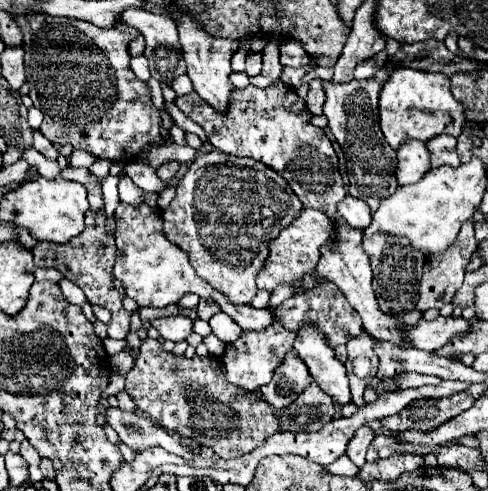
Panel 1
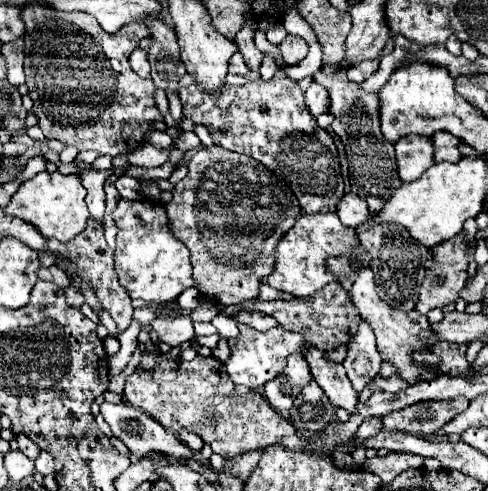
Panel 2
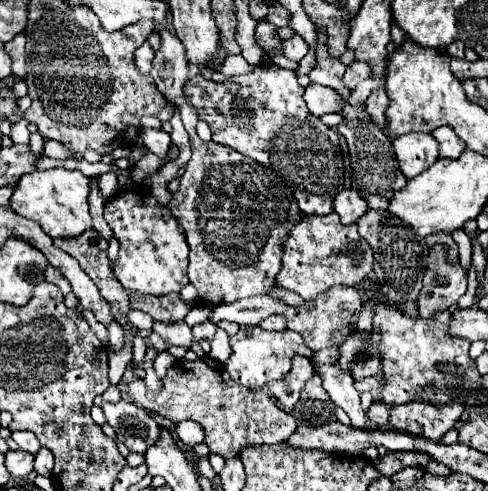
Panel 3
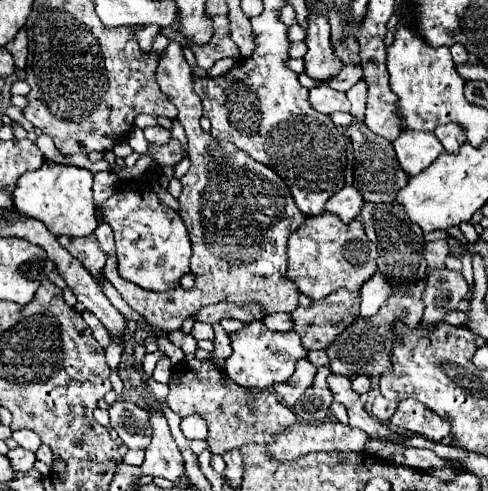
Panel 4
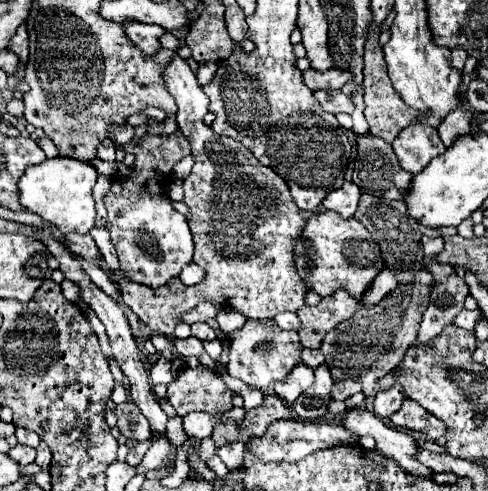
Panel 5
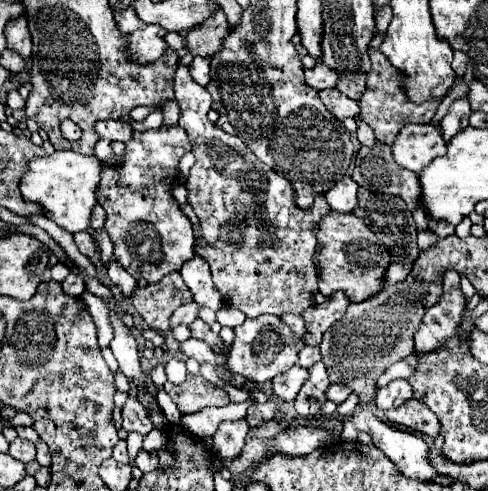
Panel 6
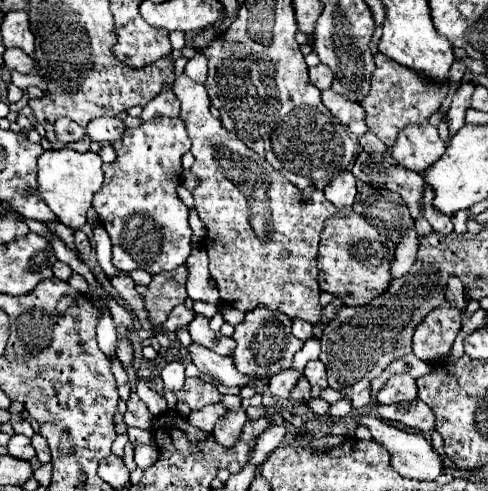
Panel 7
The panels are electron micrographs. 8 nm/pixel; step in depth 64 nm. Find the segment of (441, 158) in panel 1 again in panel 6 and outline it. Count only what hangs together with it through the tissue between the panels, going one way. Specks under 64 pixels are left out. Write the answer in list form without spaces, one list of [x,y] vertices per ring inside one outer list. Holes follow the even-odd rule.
[[[466,98],[452,102],[448,114],[446,114],[446,116],[442,118],[442,122],[440,122],[442,138],[444,138],[446,142],[450,142],[460,130],[468,128],[468,124],[470,124],[468,118],[470,118],[470,114],[472,114],[472,110],[470,110],[470,104],[468,104]]]

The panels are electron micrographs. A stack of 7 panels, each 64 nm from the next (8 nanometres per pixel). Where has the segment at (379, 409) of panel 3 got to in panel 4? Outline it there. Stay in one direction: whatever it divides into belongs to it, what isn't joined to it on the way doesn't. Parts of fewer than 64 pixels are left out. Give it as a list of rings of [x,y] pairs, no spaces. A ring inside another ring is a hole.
[[[378,394],[378,396],[374,398],[374,404],[372,404],[370,414],[372,414],[376,420],[380,420],[380,422],[388,422],[390,416],[392,416],[392,412],[396,410],[396,406],[398,406],[396,400],[388,400],[388,398],[384,398],[384,396]]]

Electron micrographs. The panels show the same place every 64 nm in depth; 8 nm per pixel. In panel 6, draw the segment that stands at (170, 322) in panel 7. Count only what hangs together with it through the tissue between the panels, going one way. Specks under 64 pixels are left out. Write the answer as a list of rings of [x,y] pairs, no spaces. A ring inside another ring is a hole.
[[[196,302],[180,306],[180,308],[172,314],[172,318],[170,318],[170,326],[178,326],[178,324],[192,324],[192,322],[198,318],[198,310],[200,310],[200,306],[198,306]]]

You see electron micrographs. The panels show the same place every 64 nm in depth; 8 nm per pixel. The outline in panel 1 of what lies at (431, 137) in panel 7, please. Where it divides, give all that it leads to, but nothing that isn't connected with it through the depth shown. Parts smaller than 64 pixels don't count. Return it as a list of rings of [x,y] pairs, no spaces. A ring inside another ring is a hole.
[[[408,140],[398,150],[398,166],[396,180],[400,186],[418,182],[430,170],[430,156],[426,144],[420,140]]]

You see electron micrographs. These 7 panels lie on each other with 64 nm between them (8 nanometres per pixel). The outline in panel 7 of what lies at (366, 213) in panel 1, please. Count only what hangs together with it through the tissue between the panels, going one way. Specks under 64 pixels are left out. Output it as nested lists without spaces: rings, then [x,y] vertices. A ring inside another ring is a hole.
[[[342,172],[332,180],[332,184],[324,190],[324,196],[328,202],[332,202],[336,208],[346,208],[356,202],[356,180],[352,172]]]

